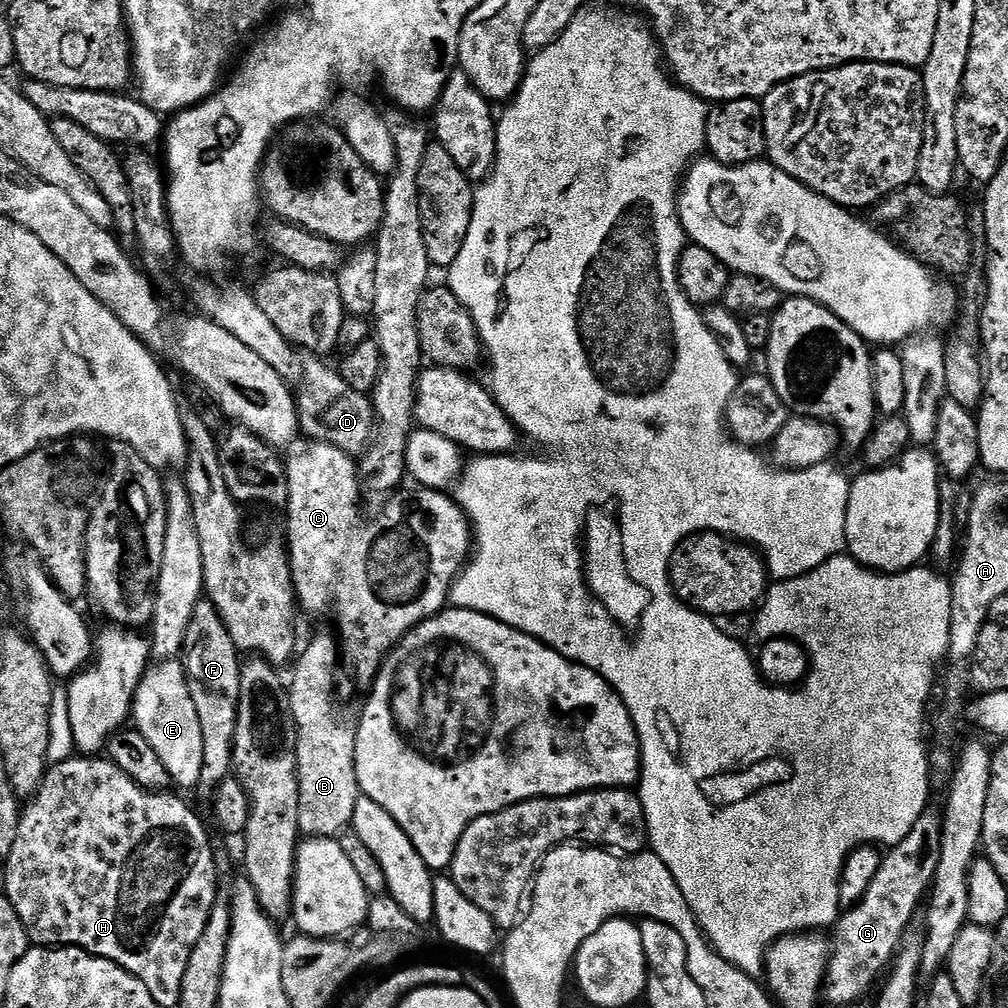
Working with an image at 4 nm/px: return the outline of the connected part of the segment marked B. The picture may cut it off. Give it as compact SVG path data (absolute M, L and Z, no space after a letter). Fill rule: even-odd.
M318 636L303 652L304 649L295 661L296 673L288 692L288 705L296 724L298 826L308 838L336 838L351 825L354 806L358 806L362 795L356 773L356 724L340 716L336 708L332 668L337 641Z

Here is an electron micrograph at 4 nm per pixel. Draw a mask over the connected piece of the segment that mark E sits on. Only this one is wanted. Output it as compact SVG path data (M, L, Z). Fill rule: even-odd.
M176 658L157 663L155 667L140 679L136 698L132 702L131 719L134 724L136 720L135 727L146 738L146 742L154 746L154 754L162 758L162 766L166 766L172 784L195 789L202 774L202 726L198 722L198 710L194 710L194 698L190 698L188 674L185 665Z

